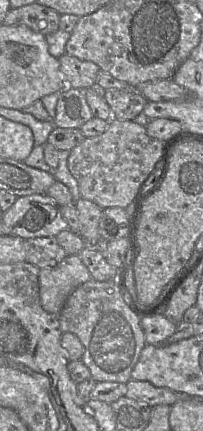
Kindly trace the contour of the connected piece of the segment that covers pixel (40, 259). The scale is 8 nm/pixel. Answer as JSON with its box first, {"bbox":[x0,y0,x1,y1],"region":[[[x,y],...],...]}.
{"bbox":[26,237,67,269],"region":[[[55,237],[29,238],[26,242],[26,260],[40,269],[53,267],[61,262],[67,253]]]}

